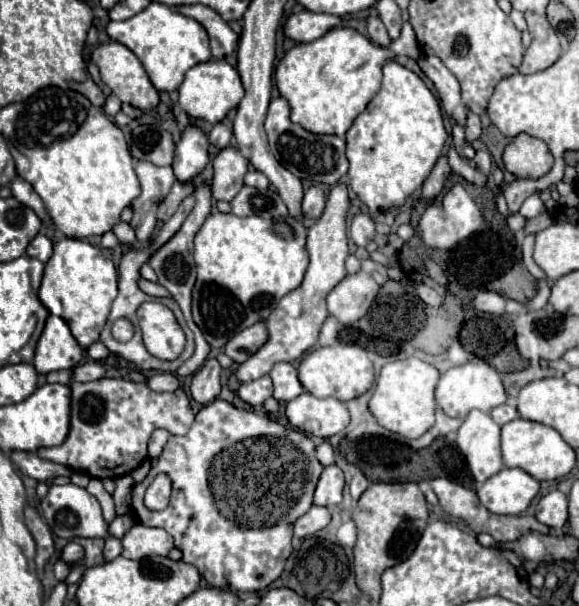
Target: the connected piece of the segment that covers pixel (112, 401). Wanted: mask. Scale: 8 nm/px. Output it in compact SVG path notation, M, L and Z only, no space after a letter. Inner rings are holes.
M97 379L91 383L69 383L71 387L71 431L59 447L39 447L37 455L61 465L71 467L77 473L97 479L117 479L131 473L147 459L147 441L151 433L159 427L171 431L173 435L185 435L195 419L189 397L183 389L157 393L151 391L145 383L133 383L125 379Z

